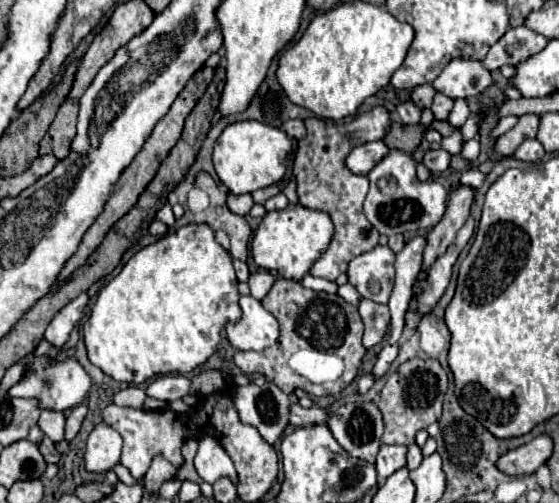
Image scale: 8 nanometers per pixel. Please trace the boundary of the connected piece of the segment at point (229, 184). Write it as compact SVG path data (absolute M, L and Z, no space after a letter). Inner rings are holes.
M239 121L221 133L213 151L213 165L221 183L235 195L253 193L257 189L275 185L287 171L291 139L277 127L259 121Z

